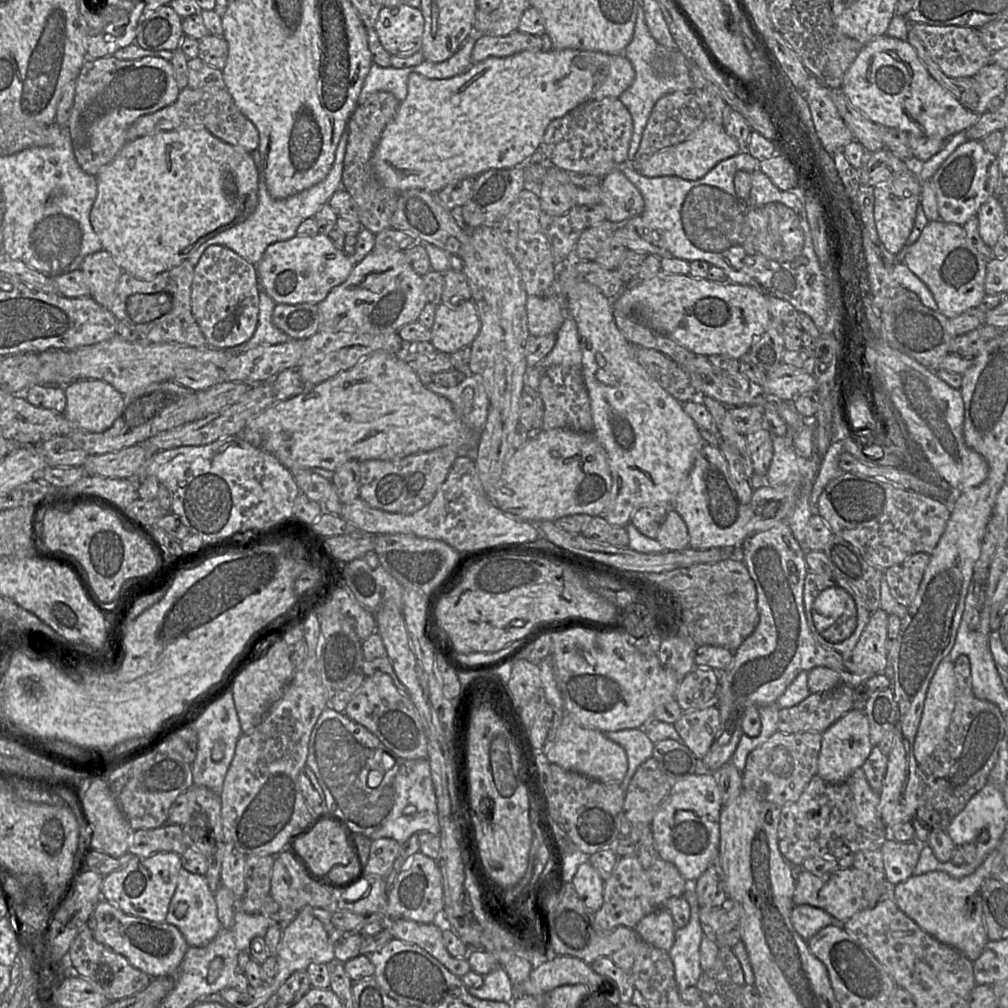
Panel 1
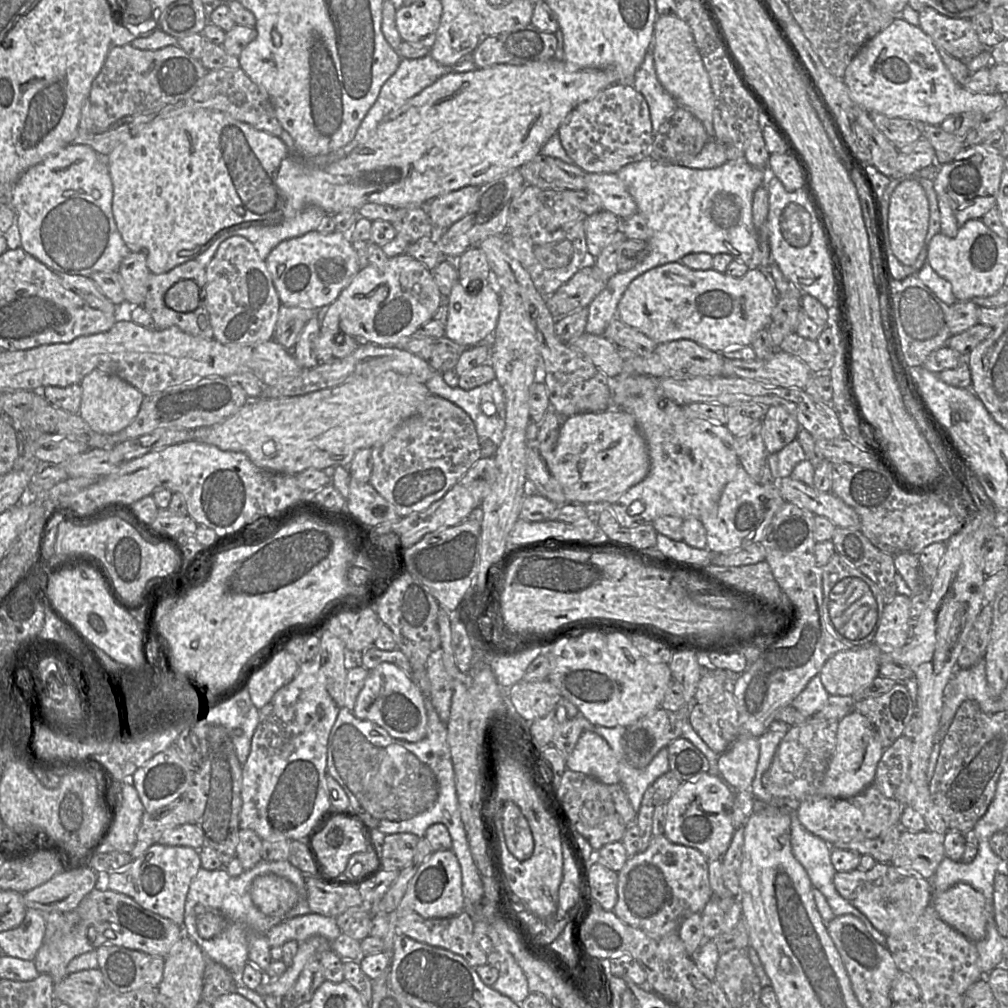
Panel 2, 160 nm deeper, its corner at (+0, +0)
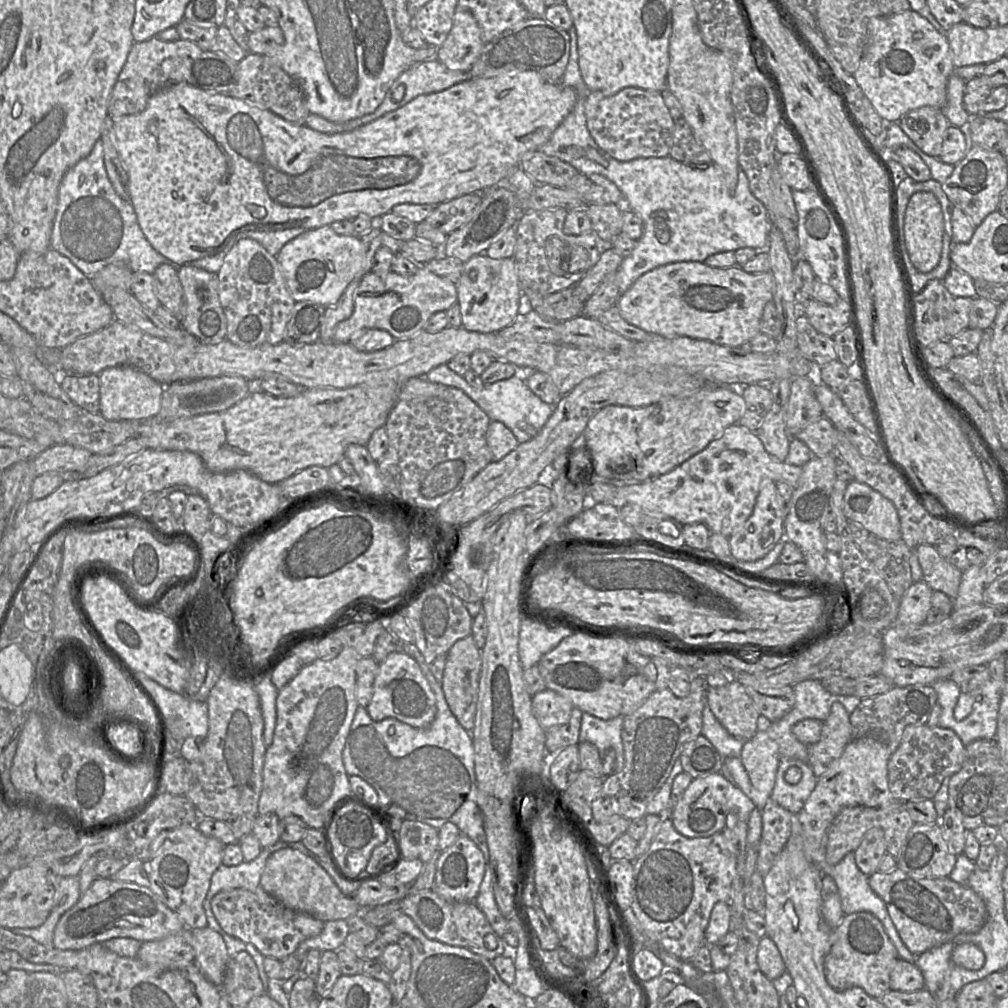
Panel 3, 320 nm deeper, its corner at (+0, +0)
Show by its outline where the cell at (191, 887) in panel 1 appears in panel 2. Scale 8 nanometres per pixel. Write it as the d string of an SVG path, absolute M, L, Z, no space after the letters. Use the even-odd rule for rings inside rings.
M261 860L256 866L249 870L244 870L237 877L230 876L225 868L219 870L206 870L200 868L194 879L192 880L189 891L187 893L185 909L183 933L193 939L205 952L205 954L214 962L225 966L238 978L238 987L243 985L241 977L248 958L248 933L266 934L272 927L282 921L308 914L308 907L304 899L304 888L306 876L288 860L284 861L264 861ZM275 874L292 882L300 893L297 904L288 911L284 916L268 916L262 913L253 903L250 890L253 880L261 875ZM196 904L221 911L230 919L229 926L219 935L212 939L204 939L197 928L197 914L195 912Z

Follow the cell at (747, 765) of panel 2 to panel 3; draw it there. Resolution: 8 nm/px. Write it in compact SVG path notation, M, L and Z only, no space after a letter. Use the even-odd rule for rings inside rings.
M760 728L747 740L739 756L751 785L755 809L764 810L773 791L777 769L779 766L779 746L766 732Z

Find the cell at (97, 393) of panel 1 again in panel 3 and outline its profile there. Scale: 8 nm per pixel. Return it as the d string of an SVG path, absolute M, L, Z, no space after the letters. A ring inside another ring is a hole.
M132 366L106 368L99 375L99 414L111 421L135 421L155 417L161 408L165 388L146 373Z

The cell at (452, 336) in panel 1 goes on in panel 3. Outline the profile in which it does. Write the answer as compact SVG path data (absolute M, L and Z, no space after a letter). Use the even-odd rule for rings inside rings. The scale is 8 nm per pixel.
M481 253L464 263L457 283L457 305L461 312L461 327L468 331L480 333L496 333L509 326L520 311L522 286L519 281L516 264L512 257L494 259Z

